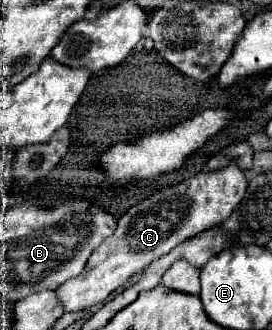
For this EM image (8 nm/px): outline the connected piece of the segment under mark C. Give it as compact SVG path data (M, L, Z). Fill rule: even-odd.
M232 161L224 169L194 173L190 179L160 189L152 193L148 199L136 203L120 217L114 235L110 235L90 255L84 271L78 277L72 277L60 287L56 287L56 297L62 309L66 313L76 313L102 303L132 275L142 273L144 267L148 267L148 263L170 253L188 237L198 235L200 231L214 227L216 223L222 223L242 201L246 187L248 179L244 171L236 165L236 161Z

